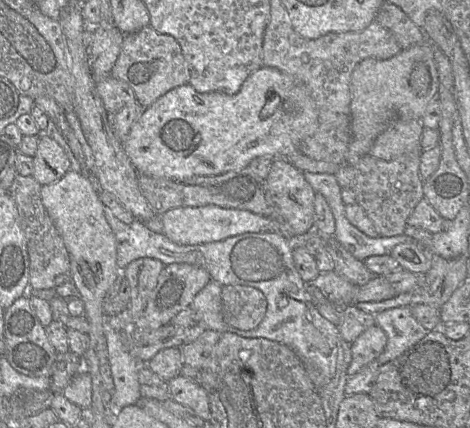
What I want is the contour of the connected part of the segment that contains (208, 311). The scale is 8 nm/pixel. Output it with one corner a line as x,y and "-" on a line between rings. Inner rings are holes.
210,281
194,297
190,304
201,318
207,330
225,332
226,324
222,313
222,286
215,281

